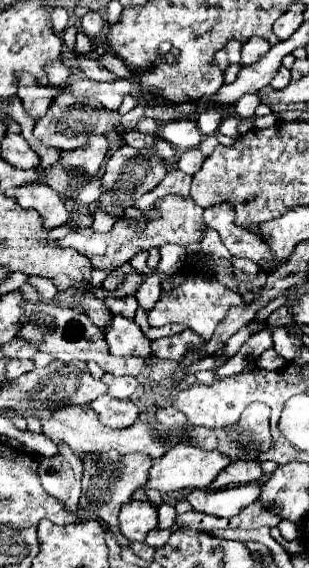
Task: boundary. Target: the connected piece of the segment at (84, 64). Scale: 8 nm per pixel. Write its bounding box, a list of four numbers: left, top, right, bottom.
[77,56,117,82]

